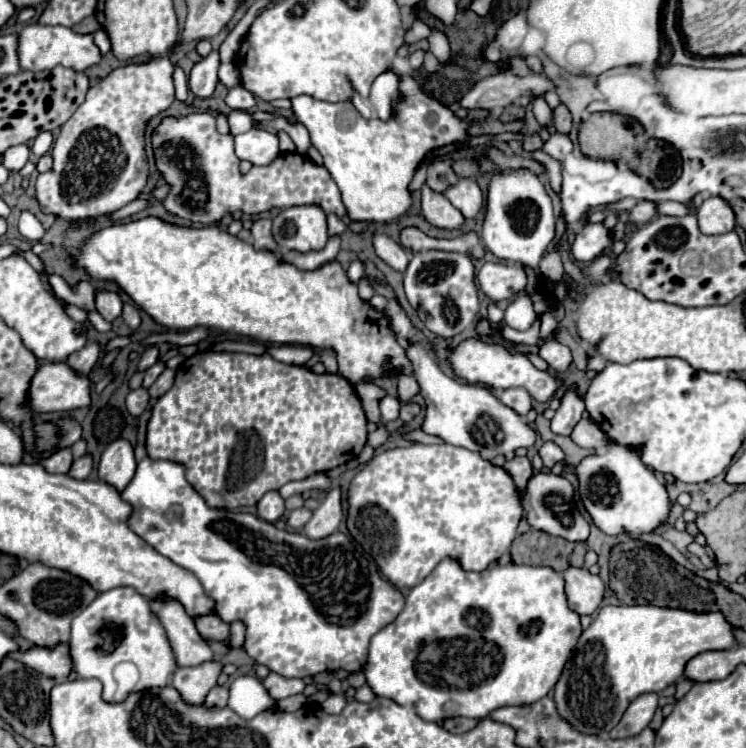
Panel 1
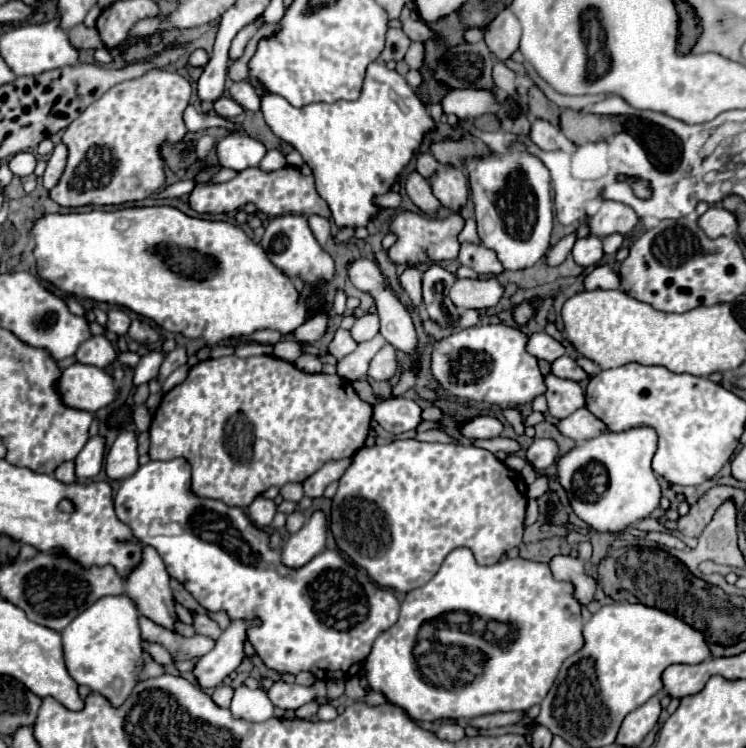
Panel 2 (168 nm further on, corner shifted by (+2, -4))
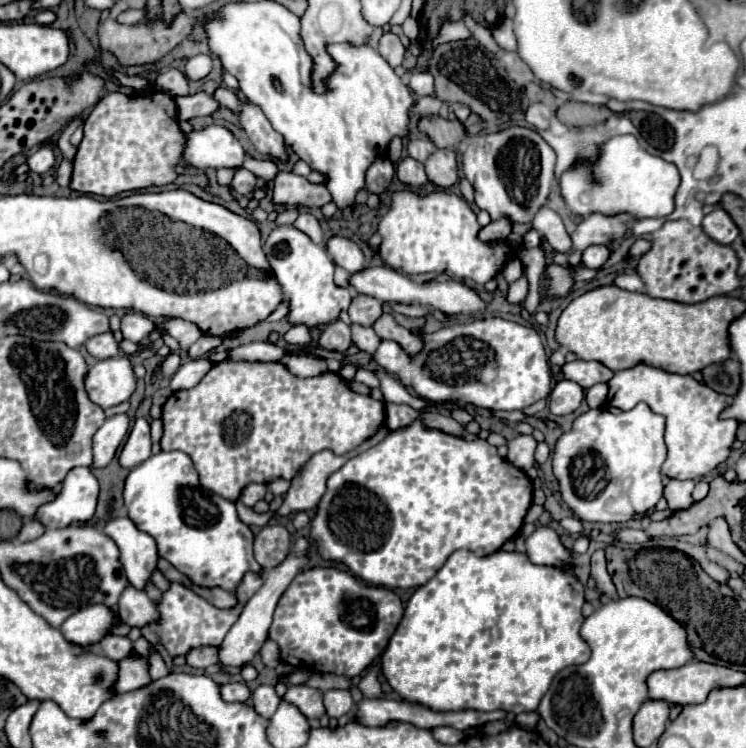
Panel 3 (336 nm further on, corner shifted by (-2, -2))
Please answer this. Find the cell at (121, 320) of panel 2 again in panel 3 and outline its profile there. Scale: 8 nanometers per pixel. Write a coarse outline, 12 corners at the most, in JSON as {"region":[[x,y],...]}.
{"region":[[127,313],[121,333],[127,341],[141,343],[157,325],[143,313]]}

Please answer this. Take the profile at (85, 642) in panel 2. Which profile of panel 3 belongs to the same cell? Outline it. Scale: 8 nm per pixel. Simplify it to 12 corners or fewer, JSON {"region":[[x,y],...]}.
{"region":[[105,605],[85,607],[59,631],[81,647],[97,645],[113,625]]}

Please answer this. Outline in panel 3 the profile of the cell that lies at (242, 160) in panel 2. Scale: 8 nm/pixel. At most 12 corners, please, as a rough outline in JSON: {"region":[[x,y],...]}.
{"region":[[209,125],[185,135],[183,161],[197,169],[239,167],[245,149]]}

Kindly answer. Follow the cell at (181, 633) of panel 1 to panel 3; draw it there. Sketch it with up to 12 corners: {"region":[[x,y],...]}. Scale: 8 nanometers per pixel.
{"region":[[109,511],[103,533],[119,551],[133,587],[157,569],[155,539]]}

